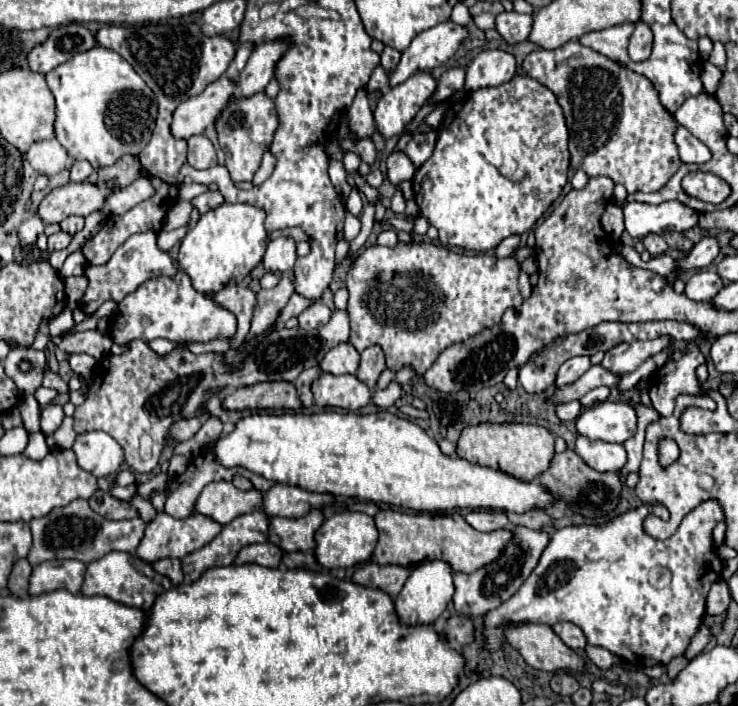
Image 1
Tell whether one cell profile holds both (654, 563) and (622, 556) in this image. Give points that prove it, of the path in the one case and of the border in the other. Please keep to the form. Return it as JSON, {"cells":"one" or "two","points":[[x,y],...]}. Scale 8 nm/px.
{"cells":"one","points":[[638,557]]}

